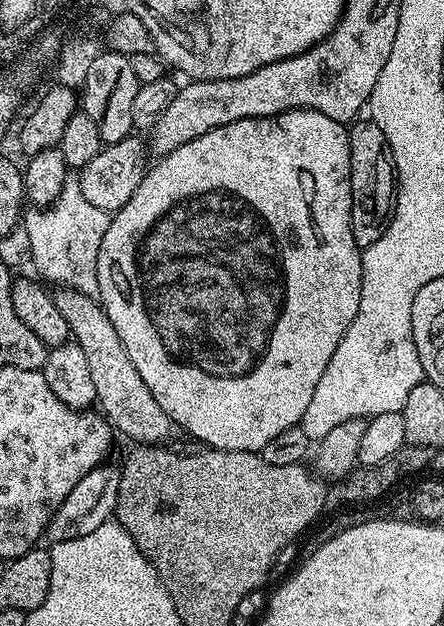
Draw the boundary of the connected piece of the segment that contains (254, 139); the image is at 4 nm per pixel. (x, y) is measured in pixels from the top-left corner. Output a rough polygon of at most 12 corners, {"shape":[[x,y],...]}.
{"shape":[[350,135],[147,168],[98,297],[179,430],[258,453],[360,311]]}

